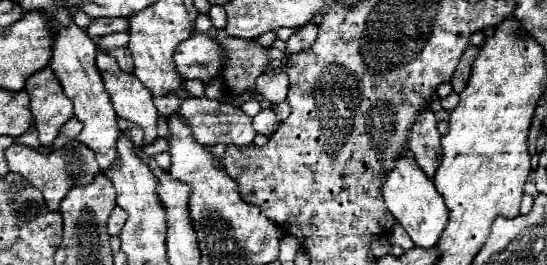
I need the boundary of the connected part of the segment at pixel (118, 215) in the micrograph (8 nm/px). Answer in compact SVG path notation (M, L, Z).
M115 206L113 214L111 214L109 222L107 222L107 230L109 230L109 236L119 236L119 232L121 232L121 228L123 228L125 220L127 220L127 214L125 214L125 210L121 210L119 206Z

